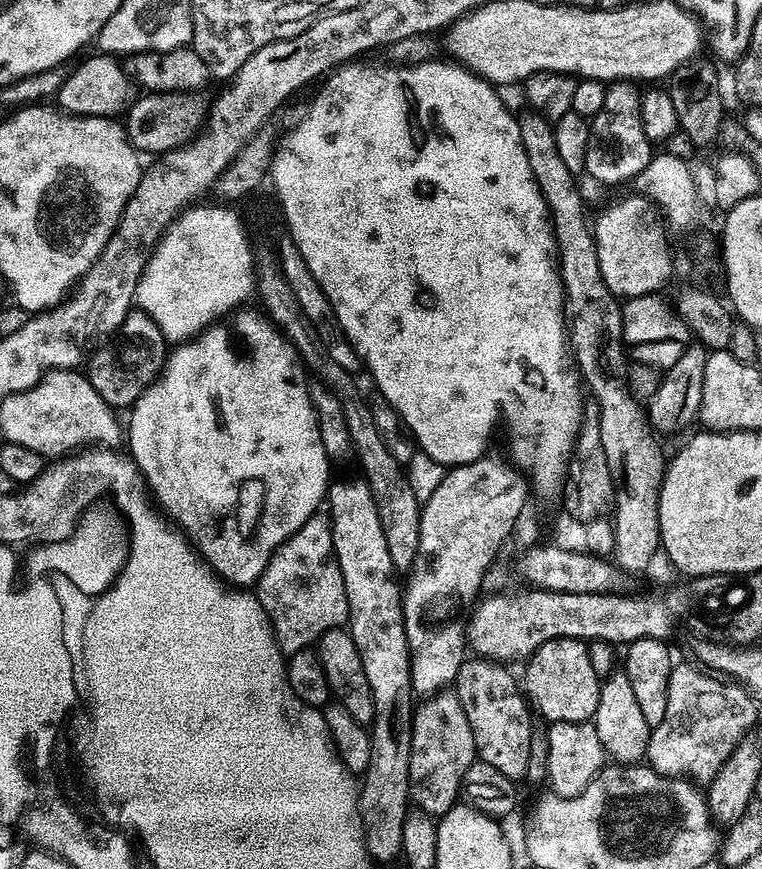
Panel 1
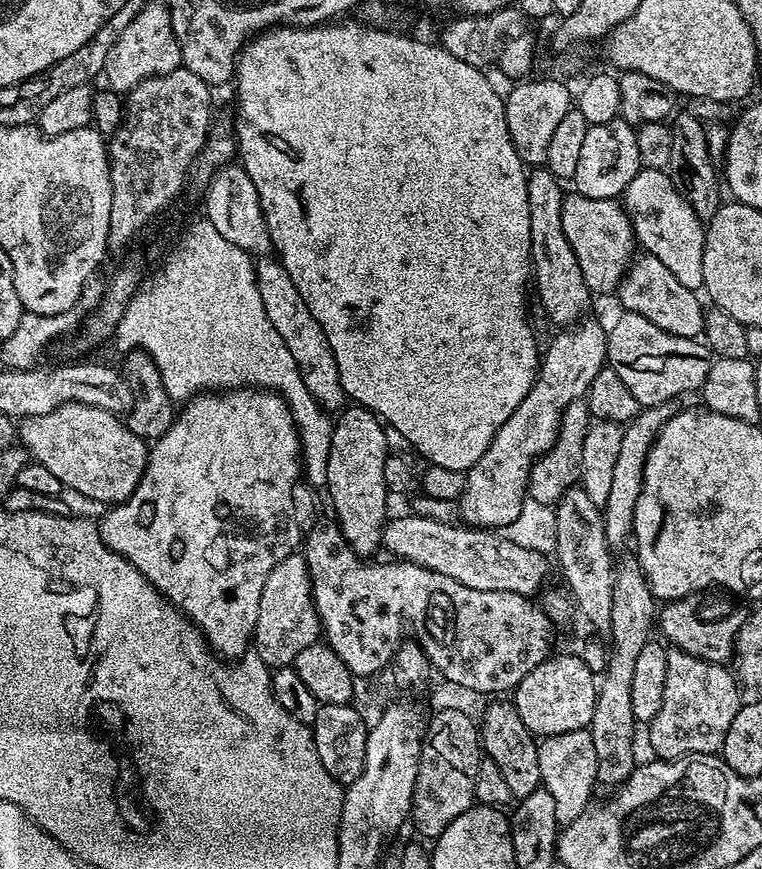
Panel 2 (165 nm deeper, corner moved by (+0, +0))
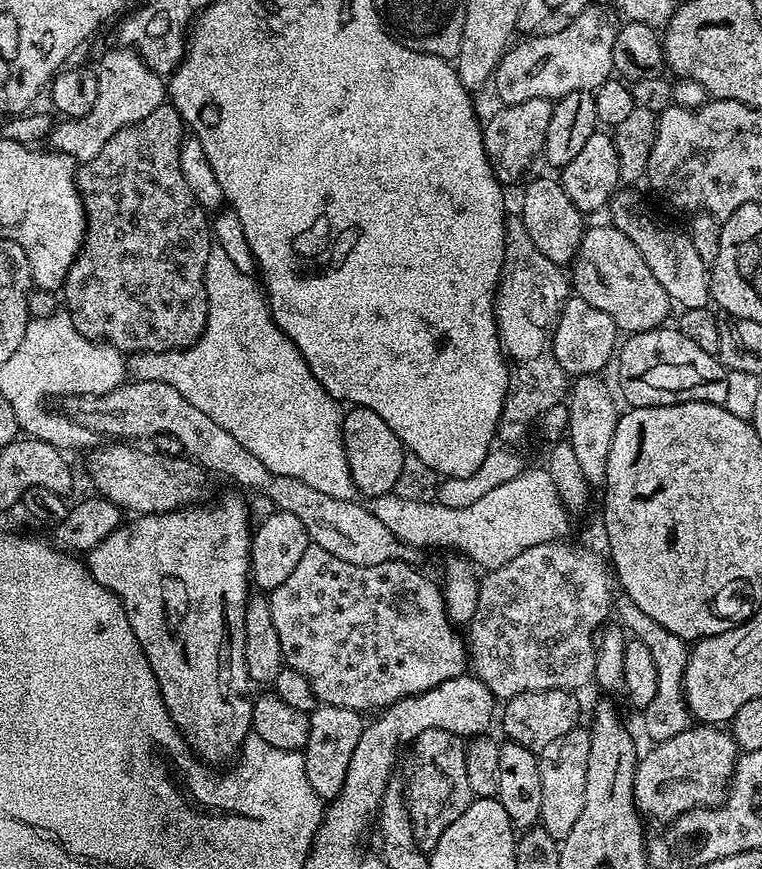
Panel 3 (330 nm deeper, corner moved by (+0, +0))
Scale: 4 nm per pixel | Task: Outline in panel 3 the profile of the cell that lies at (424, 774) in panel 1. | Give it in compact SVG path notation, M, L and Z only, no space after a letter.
M441 728L426 730L417 740L412 741L412 765L406 775L406 795L408 813L412 819L412 829L416 844L422 849L431 850L446 834L446 826L466 810L474 799L470 781L466 779L465 741L453 732Z

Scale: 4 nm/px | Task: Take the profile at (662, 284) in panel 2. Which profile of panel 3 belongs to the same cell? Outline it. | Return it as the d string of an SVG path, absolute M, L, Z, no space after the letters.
M612 224L587 227L570 270L575 295L609 314L617 329L626 334L661 327L674 303L654 277L644 256L622 231Z

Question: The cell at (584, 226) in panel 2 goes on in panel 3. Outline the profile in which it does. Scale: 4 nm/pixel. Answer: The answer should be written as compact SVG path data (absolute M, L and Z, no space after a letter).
M537 175L523 185L524 197L520 200L518 215L523 220L526 230L530 230L530 238L534 238L534 246L538 246L538 250L542 250L542 254L546 254L550 262L568 266L575 260L583 240L586 216L578 210L578 206L574 206L574 202L570 202L559 179L552 177L551 180L544 175Z

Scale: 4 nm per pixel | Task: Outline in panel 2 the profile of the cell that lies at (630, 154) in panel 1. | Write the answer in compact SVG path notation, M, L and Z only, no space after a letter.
M623 118L590 124L578 157L578 170L574 177L575 191L586 198L616 200L623 197L631 179L640 172L641 167L638 138L633 125L627 124Z

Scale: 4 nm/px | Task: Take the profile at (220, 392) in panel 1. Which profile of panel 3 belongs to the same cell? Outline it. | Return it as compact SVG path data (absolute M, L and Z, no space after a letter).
M224 496L217 504L209 508L204 506L181 506L171 512L149 512L137 515L129 522L121 523L119 528L107 536L98 546L94 546L86 554L88 574L101 584L106 590L113 592L120 600L120 604L129 620L130 630L139 648L144 653L149 666L152 668L153 676L161 690L166 710L170 718L183 733L187 747L191 748L197 757L210 760L216 764L224 764L232 755L234 757L241 751L241 744L252 732L252 701L253 693L248 693L250 681L246 670L246 654L244 653L244 619L250 599L250 573L251 564L251 542L253 536L253 525L248 525L248 508L240 496Z

